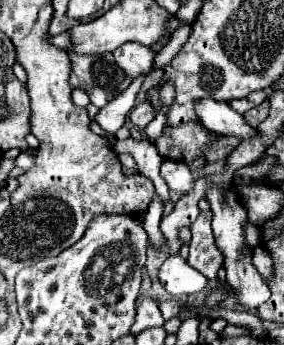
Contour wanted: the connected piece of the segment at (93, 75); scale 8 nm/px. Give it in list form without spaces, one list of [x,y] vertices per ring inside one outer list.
[[[70,52],[72,76],[70,86],[84,90],[92,104],[98,108],[106,106],[116,86],[124,80],[124,72],[120,72],[112,54],[96,56],[96,54],[76,54]]]

